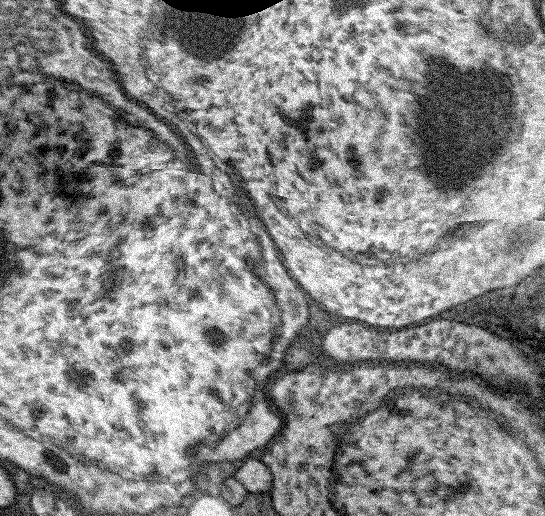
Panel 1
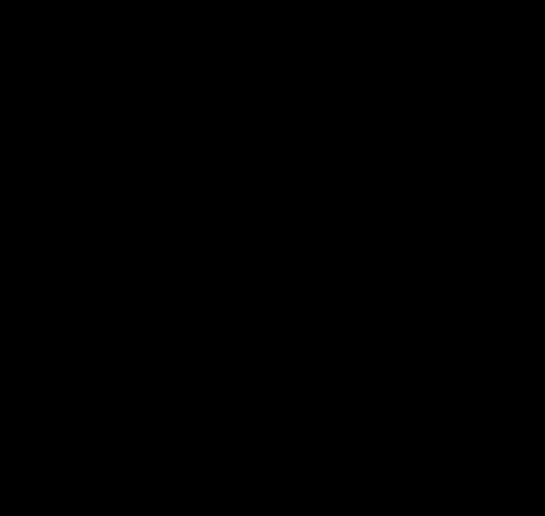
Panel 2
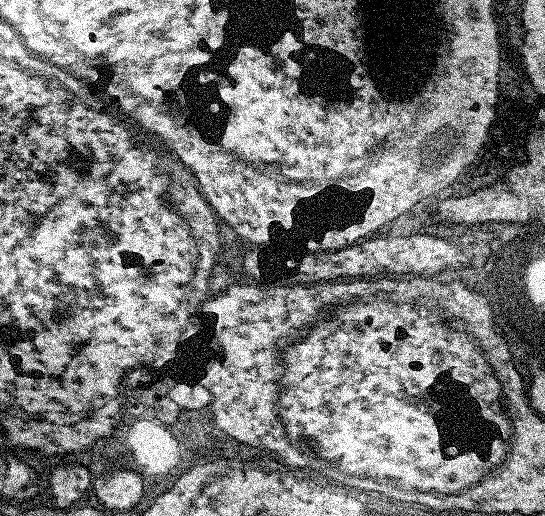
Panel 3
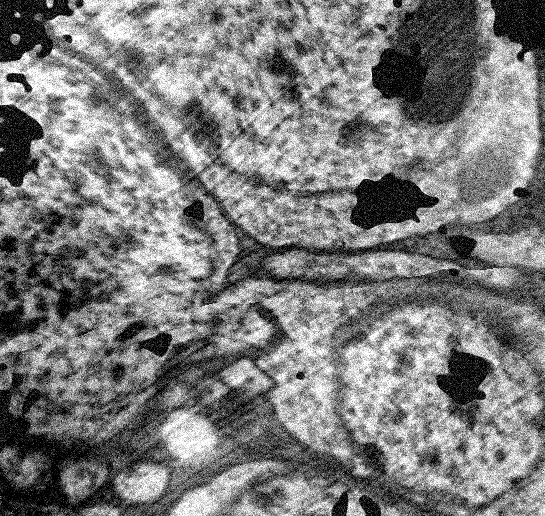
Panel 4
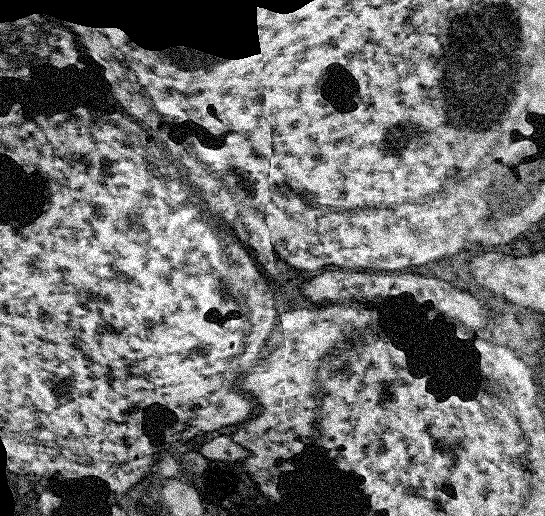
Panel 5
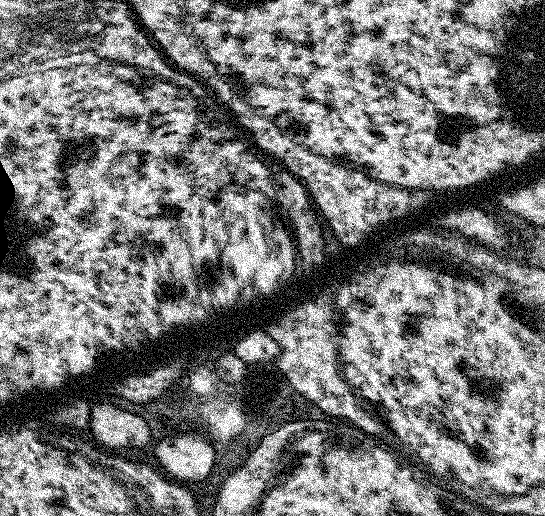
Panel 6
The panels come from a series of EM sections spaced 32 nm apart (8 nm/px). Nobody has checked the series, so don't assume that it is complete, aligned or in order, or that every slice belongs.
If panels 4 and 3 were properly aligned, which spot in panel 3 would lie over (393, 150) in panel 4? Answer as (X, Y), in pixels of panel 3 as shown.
(364, 129)

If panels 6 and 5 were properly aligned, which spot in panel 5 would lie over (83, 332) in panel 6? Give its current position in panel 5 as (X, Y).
(37, 368)

